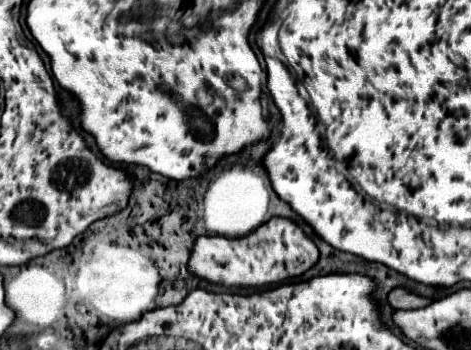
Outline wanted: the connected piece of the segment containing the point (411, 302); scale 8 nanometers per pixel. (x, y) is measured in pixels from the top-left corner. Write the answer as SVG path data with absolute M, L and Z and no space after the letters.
M395 288L391 294L389 294L389 304L395 308L395 310L417 310L417 308L423 308L423 306L429 306L433 300L431 298L425 298L425 296L419 296L407 288Z

